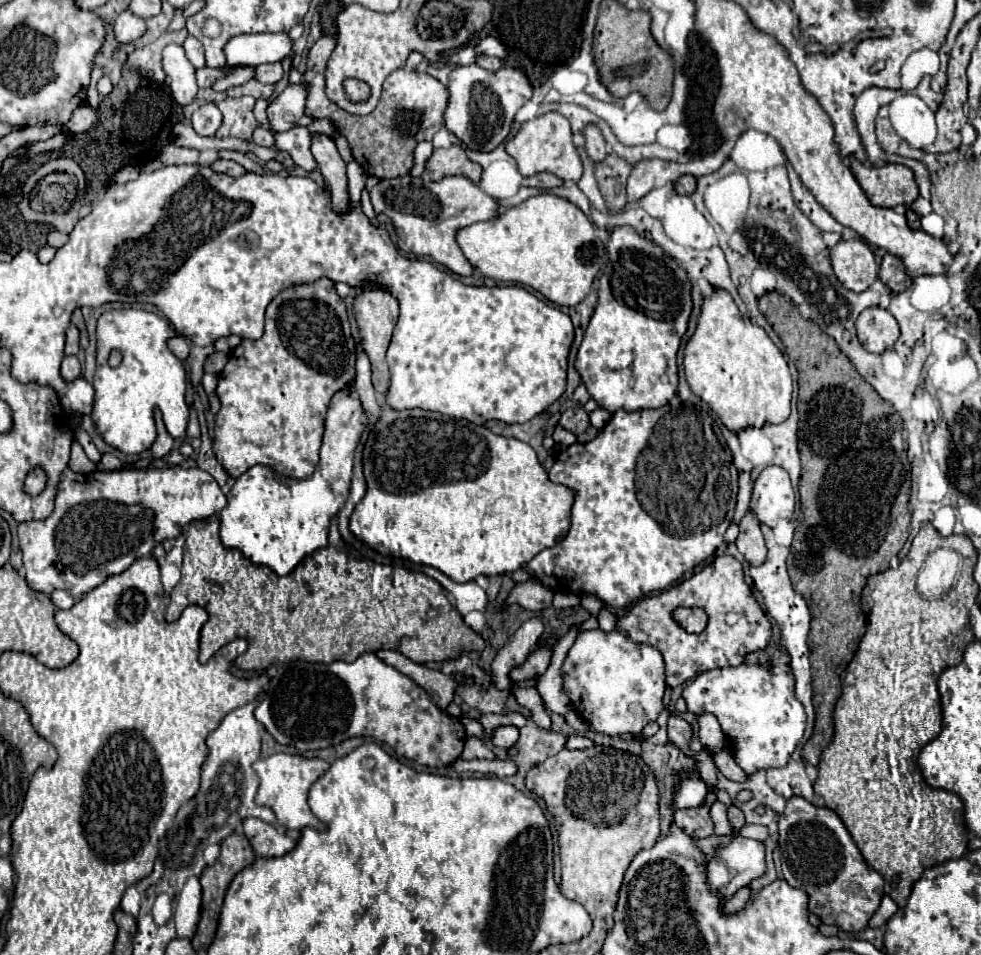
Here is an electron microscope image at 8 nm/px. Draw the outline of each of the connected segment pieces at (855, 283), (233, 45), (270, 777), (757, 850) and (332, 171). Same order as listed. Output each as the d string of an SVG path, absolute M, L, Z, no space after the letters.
M841 240L831 248L831 264L839 282L853 292L867 290L879 274L879 266L867 242Z
M239 34L223 46L229 66L259 66L279 62L291 52L287 34Z
M275 753L269 758L261 758L253 764L253 770L257 772L261 784L255 796L255 802L259 806L267 806L275 812L279 824L283 824L285 828L295 828L295 830L303 830L307 826L311 828L319 828L325 830L327 824L321 822L309 808L307 804L307 794L309 788L313 786L313 782L323 776L323 772L327 772L329 764L325 760L319 758L303 758L302 755L293 755L287 753Z
M733 834L731 842L717 846L715 856L707 862L707 886L721 900L729 900L729 898L733 898L733 894L739 888L749 886L755 878L763 876L765 872L767 872L767 866L765 866L765 844L759 842L759 840L751 840L751 838L743 838L743 836L735 836Z
M315 134L311 138L311 152L319 164L319 170L325 178L327 190L331 194L331 204L335 212L343 214L351 210L351 202L347 196L347 174L345 174L345 162L341 154L337 152L335 142L325 134Z

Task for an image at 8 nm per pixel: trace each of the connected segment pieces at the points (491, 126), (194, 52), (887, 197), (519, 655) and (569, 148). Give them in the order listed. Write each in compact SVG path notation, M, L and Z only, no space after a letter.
M477 64L453 68L447 88L447 130L463 140L465 146L479 152L495 150L509 136L517 110L531 98L533 92L531 82L523 70L503 66L497 72L489 72Z
M187 36L187 40L183 42L183 48L185 48L185 54L189 58L189 62L193 64L193 68L203 68L205 66L205 56L203 56L203 46L199 44L197 38L193 36Z
M849 156L851 170L865 190L873 206L895 208L909 206L917 196L917 184L913 172L903 164L885 164L885 166L867 166L855 156Z
M539 618L527 620L511 638L509 644L505 644L491 662L491 680L499 690L507 690L511 686L509 672L523 664L537 644L539 636L543 632L543 622Z
M547 112L521 126L517 136L507 142L507 154L511 154L519 166L521 176L533 176L539 172L551 172L561 180L579 180L583 174L583 164L577 148L571 142L569 120L557 112Z

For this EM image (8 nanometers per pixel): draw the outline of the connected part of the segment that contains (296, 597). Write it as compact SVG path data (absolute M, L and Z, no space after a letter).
M217 516L191 522L183 546L181 580L171 592L165 620L175 622L189 604L197 604L209 614L209 620L201 628L199 660L205 664L221 646L235 638L243 638L251 644L247 652L239 656L241 670L263 672L265 668L269 668L269 664L281 664L289 660L319 664L331 664L335 660L353 662L363 652L377 650L397 650L413 662L427 664L455 660L463 652L481 652L485 648L481 634L473 632L463 622L461 614L451 606L445 590L437 580L425 576L423 572L411 572L401 566L381 566L353 554L339 536L337 518L331 520L329 546L315 550L311 556L301 560L297 568L287 576L277 576L271 568L255 566L251 560L245 560L239 550L225 548L219 538Z

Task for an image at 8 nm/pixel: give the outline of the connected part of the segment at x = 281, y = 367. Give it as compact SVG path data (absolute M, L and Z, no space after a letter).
M323 278L313 284L297 284L279 292L267 306L265 334L259 340L241 340L219 374L215 392L221 400L221 410L215 420L213 452L227 474L239 478L251 466L263 464L281 476L299 480L309 478L319 462L329 400L335 392L345 390L355 382L355 360L357 344L351 336L345 302L339 298L333 280Z

